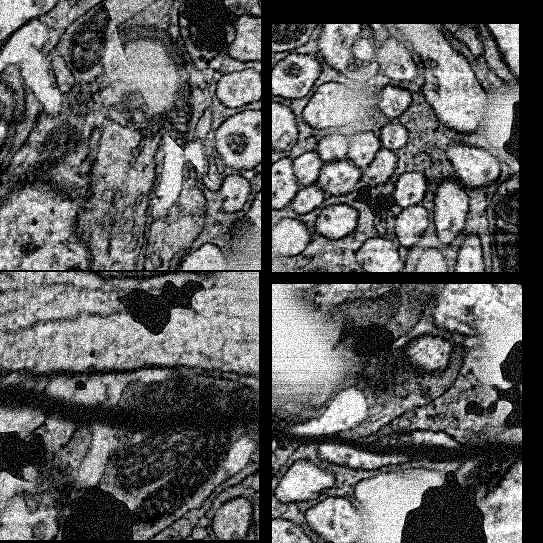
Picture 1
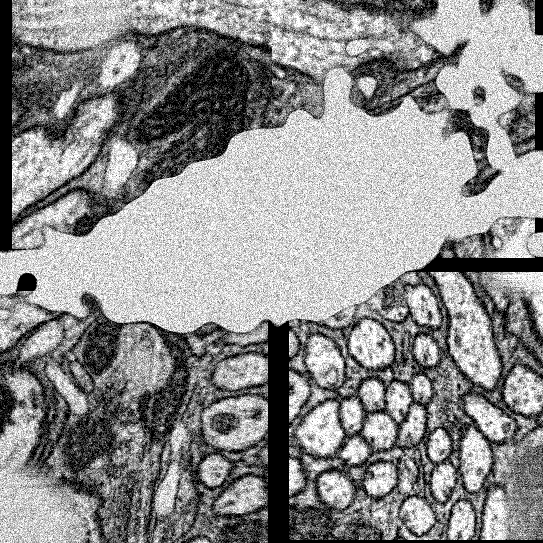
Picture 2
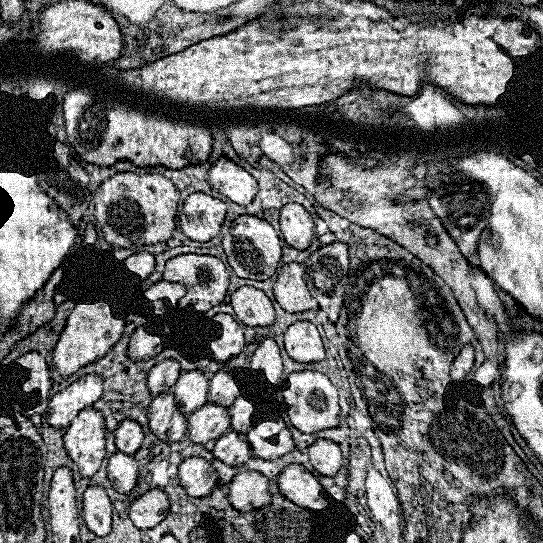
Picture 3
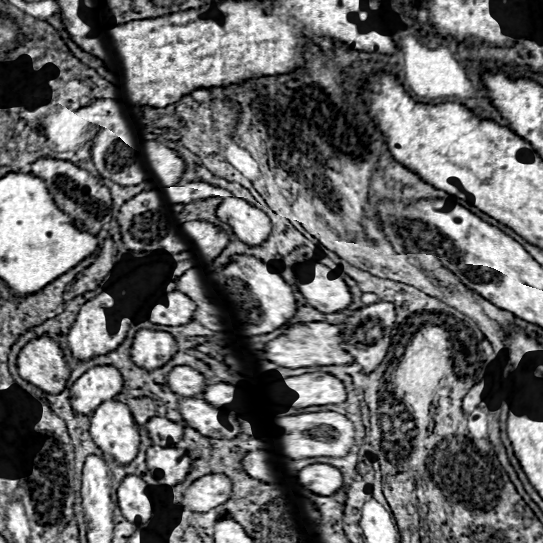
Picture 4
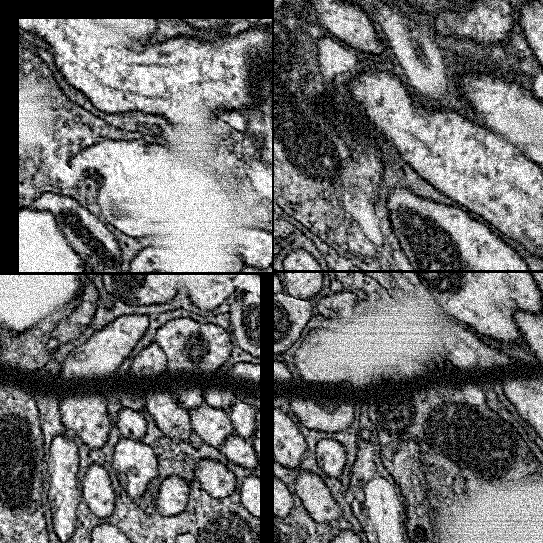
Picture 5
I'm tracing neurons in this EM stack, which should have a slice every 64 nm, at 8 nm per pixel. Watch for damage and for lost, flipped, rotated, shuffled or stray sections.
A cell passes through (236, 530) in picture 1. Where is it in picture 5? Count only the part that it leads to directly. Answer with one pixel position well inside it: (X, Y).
(303, 277)

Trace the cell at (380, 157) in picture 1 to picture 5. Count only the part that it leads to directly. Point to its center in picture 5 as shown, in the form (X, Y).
(174, 422)

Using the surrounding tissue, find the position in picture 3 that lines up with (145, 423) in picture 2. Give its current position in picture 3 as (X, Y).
(397, 408)

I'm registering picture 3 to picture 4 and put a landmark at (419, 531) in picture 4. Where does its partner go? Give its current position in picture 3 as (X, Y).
(424, 510)

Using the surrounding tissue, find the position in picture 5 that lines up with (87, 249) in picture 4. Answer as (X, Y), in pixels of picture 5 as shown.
(69, 286)

